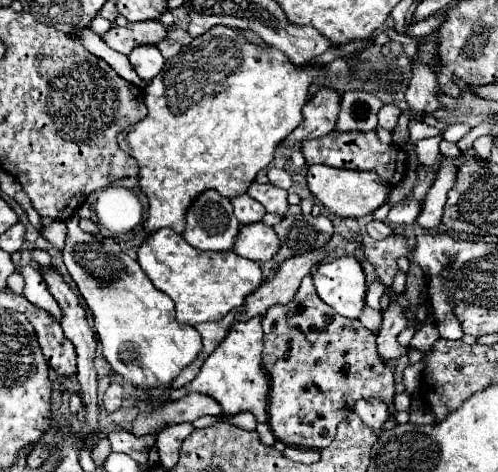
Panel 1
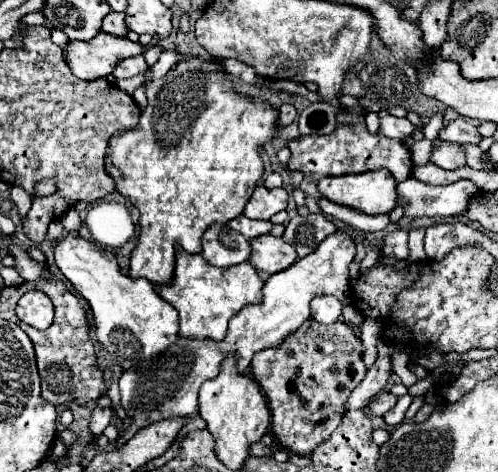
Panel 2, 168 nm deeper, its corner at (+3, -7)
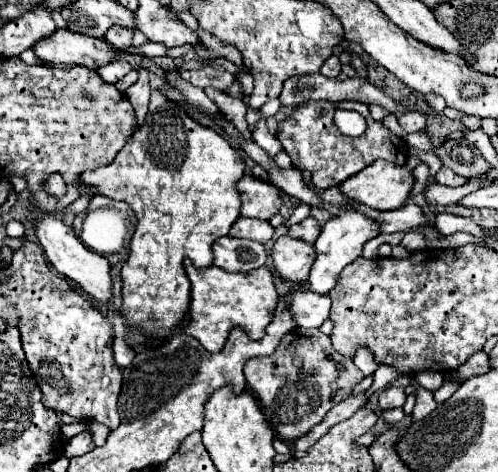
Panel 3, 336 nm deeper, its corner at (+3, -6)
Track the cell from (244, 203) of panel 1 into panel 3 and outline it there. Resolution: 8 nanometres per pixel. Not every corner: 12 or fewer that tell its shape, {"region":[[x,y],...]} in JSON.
{"region":[[239,217],[231,237],[267,243],[275,229],[269,221]]}

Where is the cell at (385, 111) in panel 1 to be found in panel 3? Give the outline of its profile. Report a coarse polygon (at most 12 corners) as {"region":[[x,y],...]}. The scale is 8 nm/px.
{"region":[[407,111],[397,121],[407,133],[427,127],[425,115]]}

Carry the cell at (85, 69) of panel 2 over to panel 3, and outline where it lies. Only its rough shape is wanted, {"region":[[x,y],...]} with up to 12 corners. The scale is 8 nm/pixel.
{"region":[[57,29],[37,41],[43,63],[101,67],[115,49],[105,39]]}

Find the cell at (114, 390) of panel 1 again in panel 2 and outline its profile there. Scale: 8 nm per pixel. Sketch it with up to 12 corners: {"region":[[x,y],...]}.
{"region":[[95,408],[89,430],[101,434],[113,416],[111,408]]}

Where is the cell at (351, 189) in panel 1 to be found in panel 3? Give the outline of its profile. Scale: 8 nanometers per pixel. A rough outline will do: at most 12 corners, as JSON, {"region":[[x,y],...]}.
{"region":[[375,161],[339,185],[371,209],[405,205],[415,177]]}

